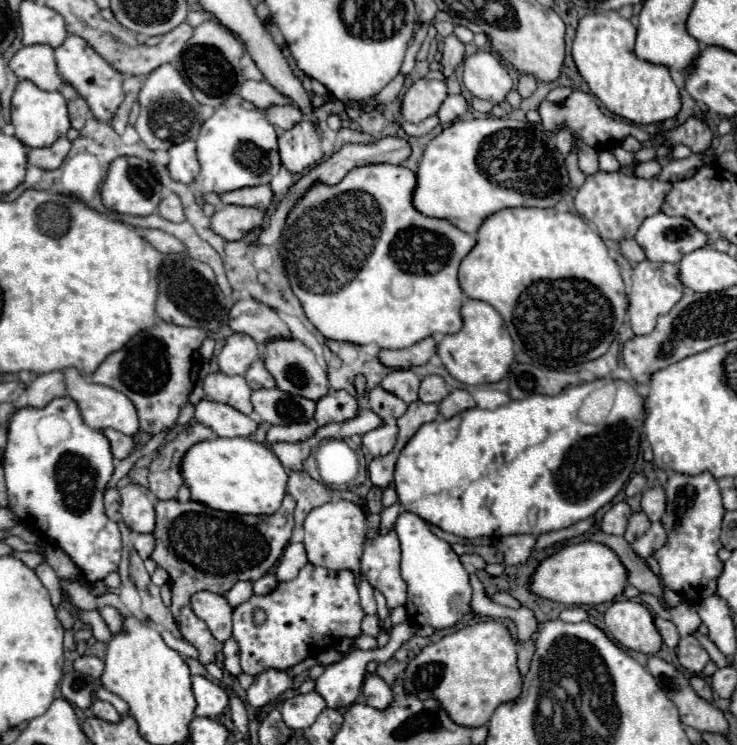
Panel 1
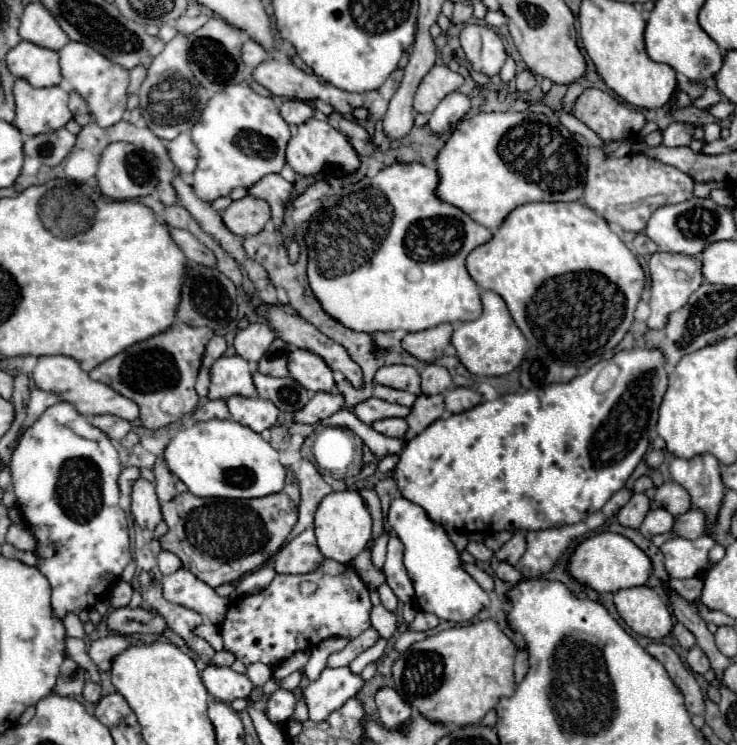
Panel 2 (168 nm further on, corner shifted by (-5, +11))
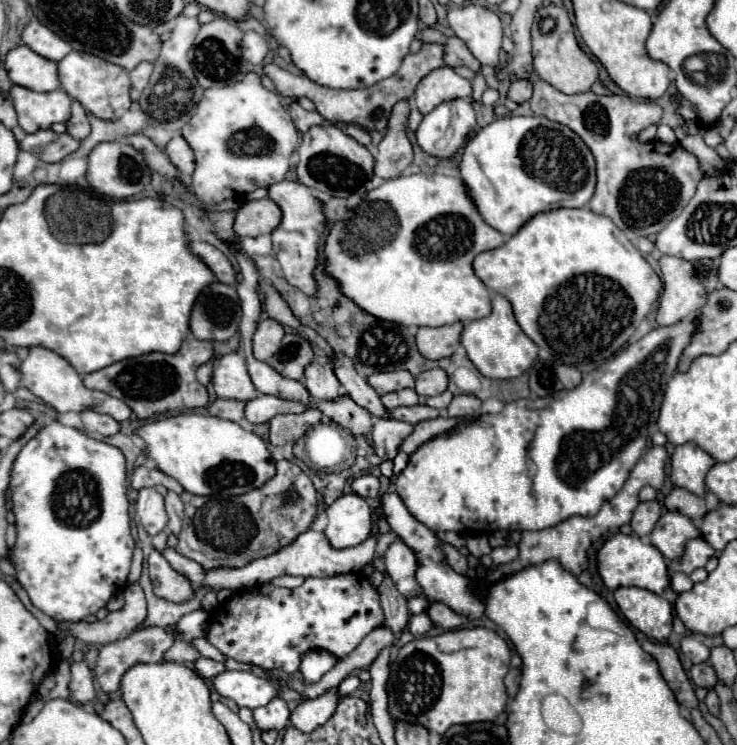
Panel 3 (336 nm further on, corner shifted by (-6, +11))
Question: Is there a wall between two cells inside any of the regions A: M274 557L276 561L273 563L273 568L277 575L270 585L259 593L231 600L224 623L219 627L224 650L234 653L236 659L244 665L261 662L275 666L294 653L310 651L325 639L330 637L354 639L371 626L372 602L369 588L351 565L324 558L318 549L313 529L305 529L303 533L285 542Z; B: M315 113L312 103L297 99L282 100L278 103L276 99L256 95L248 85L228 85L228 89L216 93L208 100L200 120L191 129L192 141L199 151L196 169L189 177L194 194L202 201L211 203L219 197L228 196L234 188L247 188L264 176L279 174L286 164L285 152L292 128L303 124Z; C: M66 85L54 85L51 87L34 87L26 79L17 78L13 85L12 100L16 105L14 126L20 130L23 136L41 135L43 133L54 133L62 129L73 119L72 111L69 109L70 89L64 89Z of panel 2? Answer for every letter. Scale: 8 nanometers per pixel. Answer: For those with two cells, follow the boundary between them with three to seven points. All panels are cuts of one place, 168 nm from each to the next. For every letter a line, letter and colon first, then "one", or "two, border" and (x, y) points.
A: two, border (325, 558), (309, 572), (277, 574)
B: two, border (278, 103), (281, 118), (292, 127)
C: one

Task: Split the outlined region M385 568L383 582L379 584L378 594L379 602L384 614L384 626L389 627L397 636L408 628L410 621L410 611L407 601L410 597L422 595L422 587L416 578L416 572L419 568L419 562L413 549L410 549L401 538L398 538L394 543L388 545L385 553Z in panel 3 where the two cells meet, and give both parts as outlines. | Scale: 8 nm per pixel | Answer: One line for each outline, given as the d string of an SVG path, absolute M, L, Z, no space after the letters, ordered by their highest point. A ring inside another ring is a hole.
M401 538L388 545L385 553L386 574L391 577L397 591L406 597L422 595L422 587L416 578L419 562L413 549L410 549Z
M384 574L383 582L379 584L379 602L384 614L384 626L389 627L397 636L408 628L410 611L406 597L397 591L393 580Z

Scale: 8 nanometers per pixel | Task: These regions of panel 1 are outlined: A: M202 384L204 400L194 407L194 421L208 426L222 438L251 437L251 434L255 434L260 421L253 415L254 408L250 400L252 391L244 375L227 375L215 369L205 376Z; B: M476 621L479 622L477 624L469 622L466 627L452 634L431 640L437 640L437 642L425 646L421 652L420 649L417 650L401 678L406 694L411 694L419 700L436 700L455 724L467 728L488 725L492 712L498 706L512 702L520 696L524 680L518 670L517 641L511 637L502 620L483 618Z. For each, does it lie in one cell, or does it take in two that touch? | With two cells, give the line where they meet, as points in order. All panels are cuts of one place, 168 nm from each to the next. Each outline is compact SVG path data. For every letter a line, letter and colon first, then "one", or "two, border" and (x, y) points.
A: two, border (204, 399), (226, 403), (246, 414), (252, 415)
B: one

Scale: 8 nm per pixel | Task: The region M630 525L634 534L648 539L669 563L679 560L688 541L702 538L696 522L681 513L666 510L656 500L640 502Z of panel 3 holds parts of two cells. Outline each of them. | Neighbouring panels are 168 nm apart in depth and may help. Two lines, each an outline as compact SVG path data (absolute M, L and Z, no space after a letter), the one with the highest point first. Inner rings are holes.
M656 500L640 502L630 521L633 533L638 535L639 538L649 539L654 525L659 521L664 510L665 508Z
M664 510L648 541L661 551L667 562L679 560L688 541L702 538L696 522L681 513Z

